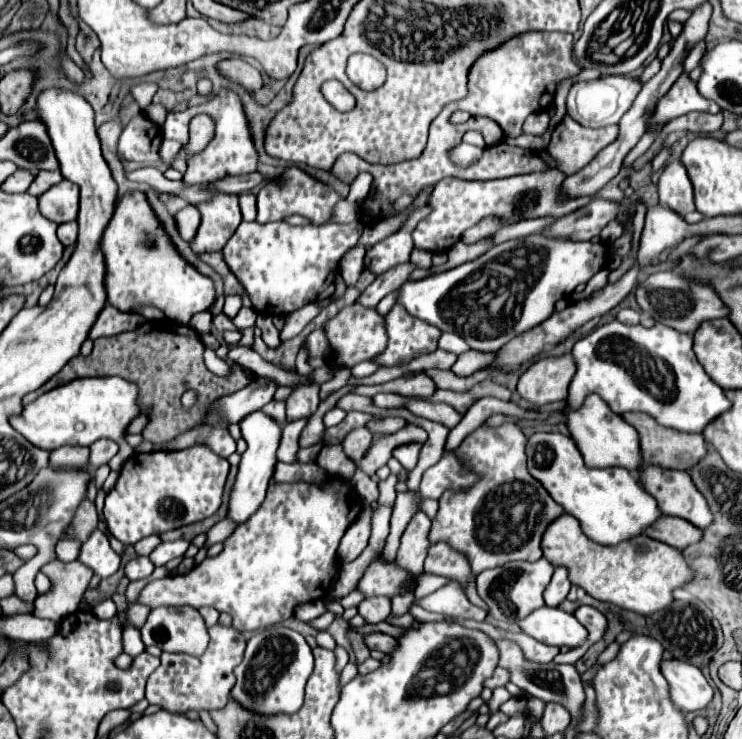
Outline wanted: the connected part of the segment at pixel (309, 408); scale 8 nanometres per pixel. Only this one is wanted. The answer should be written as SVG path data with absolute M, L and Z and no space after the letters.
M296 386L296 390L286 400L286 422L296 422L300 418L310 418L320 404L318 386Z

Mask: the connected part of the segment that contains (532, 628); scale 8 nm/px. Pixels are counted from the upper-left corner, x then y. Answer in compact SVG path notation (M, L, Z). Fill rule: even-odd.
M542 606L518 624L528 636L558 648L578 648L588 640L588 630L574 618L574 614L568 614L560 608Z

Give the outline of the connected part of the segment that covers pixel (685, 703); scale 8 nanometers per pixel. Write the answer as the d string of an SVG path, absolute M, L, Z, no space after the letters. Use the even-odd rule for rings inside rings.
M664 660L662 674L670 684L672 702L684 712L704 710L712 702L714 688L708 684L700 668L680 660Z

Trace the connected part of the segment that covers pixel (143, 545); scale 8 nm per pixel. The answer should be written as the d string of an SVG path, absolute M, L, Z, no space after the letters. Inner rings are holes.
M154 534L154 536L146 536L146 538L142 538L140 542L136 542L136 544L134 544L134 550L136 550L138 556L148 556L158 544L160 544L160 538Z

